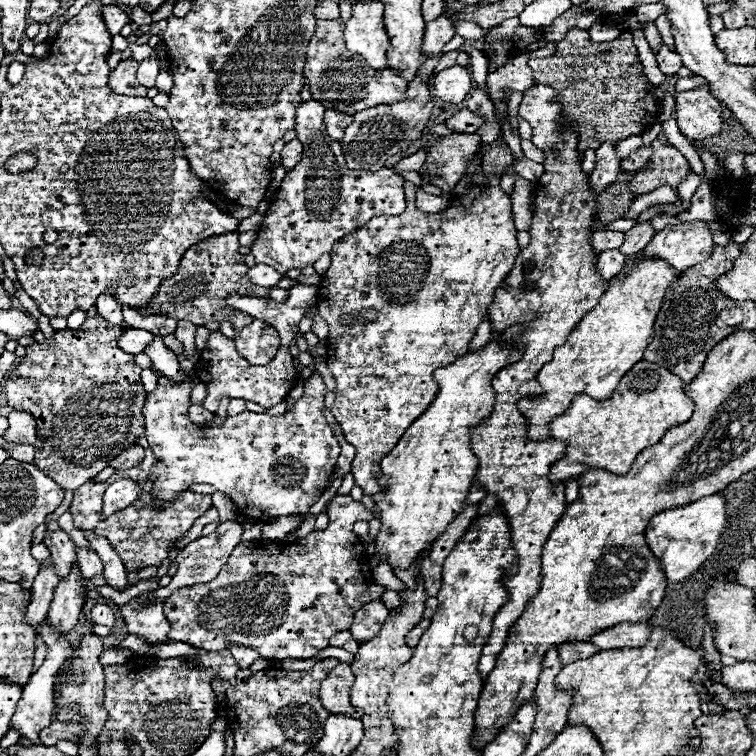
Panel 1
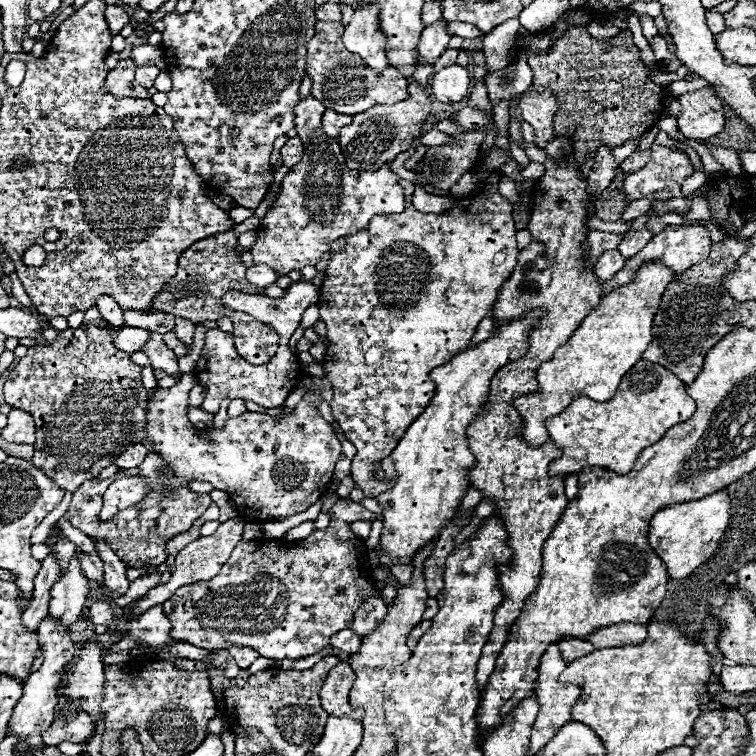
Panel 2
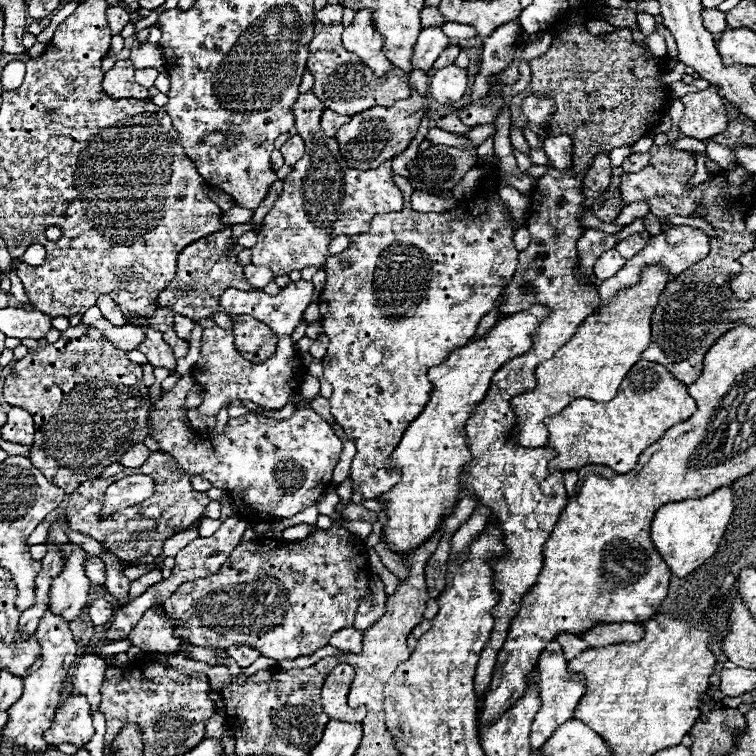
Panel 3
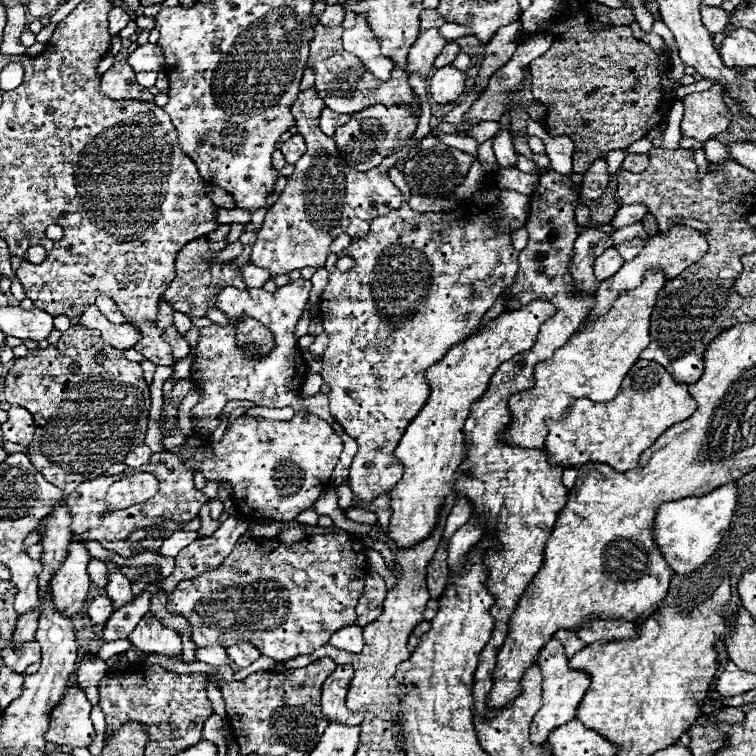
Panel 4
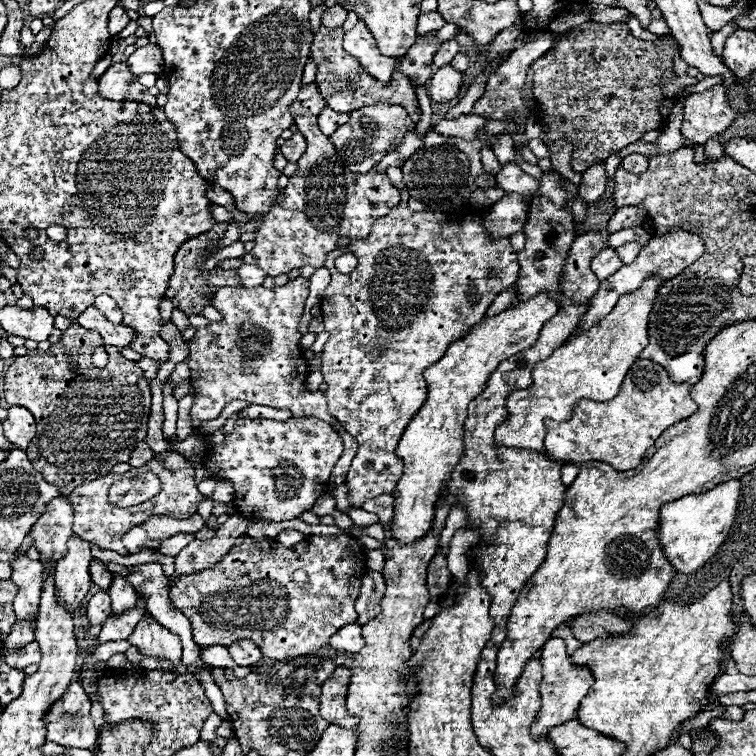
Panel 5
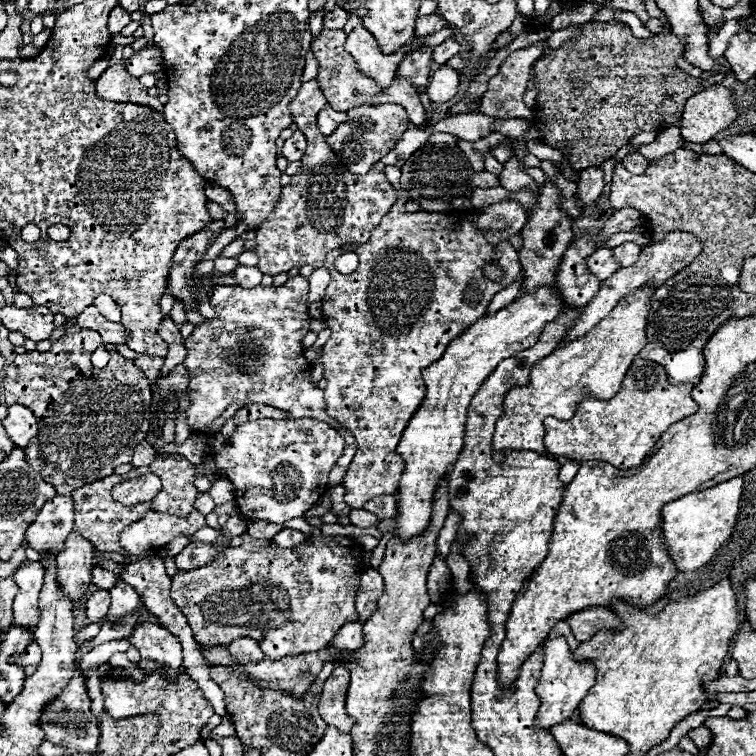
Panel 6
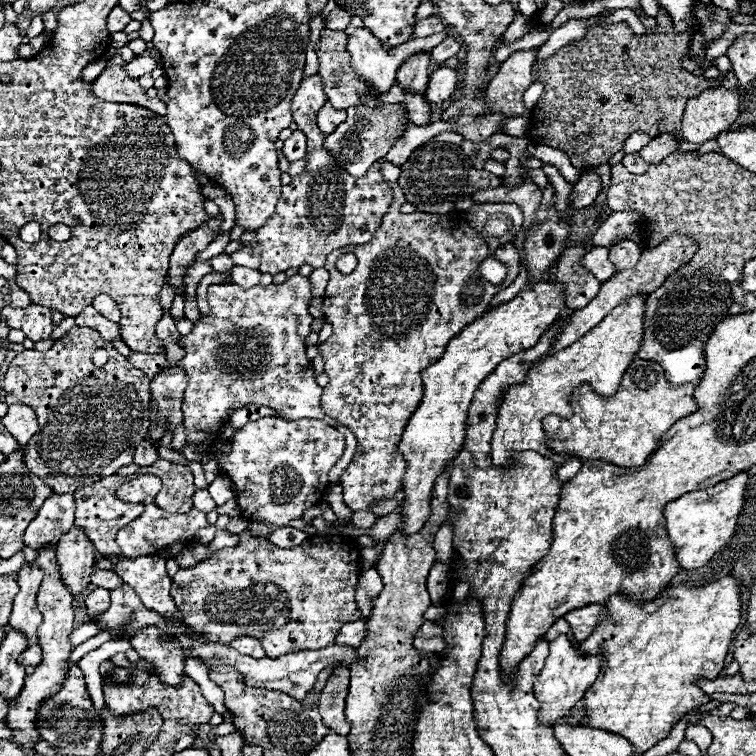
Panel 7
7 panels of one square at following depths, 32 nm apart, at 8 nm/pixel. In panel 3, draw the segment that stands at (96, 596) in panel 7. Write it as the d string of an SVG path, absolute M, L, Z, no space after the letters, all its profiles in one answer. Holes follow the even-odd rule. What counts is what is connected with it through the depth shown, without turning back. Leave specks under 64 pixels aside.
M96 598L96 600L88 606L88 616L92 618L92 622L94 622L96 626L106 626L106 624L110 624L112 614L114 614L114 608L112 608L112 604L110 604L108 600L104 600L104 598Z

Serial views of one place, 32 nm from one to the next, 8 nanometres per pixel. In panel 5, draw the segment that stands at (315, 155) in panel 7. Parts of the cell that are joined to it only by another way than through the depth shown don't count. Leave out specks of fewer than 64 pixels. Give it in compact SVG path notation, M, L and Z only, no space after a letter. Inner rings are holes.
M314 82L302 88L290 106L298 132L306 138L308 148L298 160L298 168L288 180L288 186L280 192L276 204L264 216L264 222L256 232L252 256L256 258L256 266L264 268L268 276L288 274L290 270L304 266L322 268L326 254L334 250L334 244L340 236L348 236L350 240L364 240L374 220L386 216L386 212L400 204L400 192L388 180L386 168L400 166L408 156L412 156L414 150L422 146L424 140L424 136L410 132L406 134L402 148L386 154L386 158L382 158L382 162L370 172L350 172L348 166L338 160L330 138L324 136L318 128L318 112L322 112L324 106L326 102L322 96L318 96ZM462 116L462 118L458 118L458 120L442 120L442 122L436 126L436 132L472 140L472 138L476 138L476 130L482 128L482 124L486 124L486 118Z

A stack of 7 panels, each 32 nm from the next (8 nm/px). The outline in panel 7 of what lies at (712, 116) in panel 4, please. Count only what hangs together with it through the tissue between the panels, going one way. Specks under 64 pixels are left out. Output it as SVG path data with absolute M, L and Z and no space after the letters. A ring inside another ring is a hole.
M724 86L706 88L690 98L682 116L682 140L704 144L714 140L716 134L728 130L738 118L738 92Z

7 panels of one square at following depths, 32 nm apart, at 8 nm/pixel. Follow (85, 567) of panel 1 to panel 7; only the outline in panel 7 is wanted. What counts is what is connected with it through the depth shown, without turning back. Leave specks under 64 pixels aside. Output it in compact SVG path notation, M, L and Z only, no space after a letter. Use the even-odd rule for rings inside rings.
M94 570L92 572L92 584L98 586L98 588L118 588L122 586L122 580L114 574L114 572L108 572L108 570Z

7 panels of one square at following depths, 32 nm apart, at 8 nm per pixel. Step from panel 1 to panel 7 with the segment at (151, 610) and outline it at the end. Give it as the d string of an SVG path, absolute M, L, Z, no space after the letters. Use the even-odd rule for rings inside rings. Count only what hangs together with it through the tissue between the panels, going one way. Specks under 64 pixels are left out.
M156 626L140 628L132 638L130 644L136 648L142 660L154 664L154 674L158 674L166 684L180 684L184 676L184 656L178 640L162 642L164 632Z

